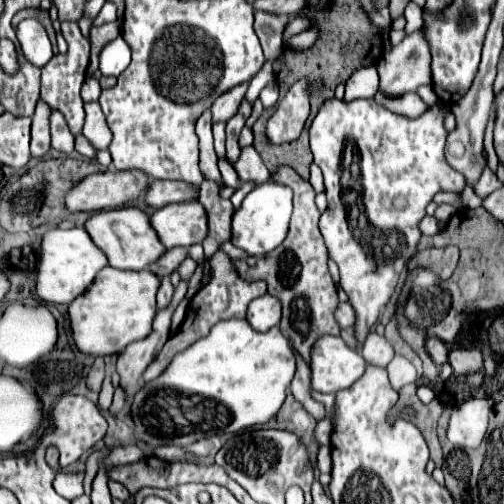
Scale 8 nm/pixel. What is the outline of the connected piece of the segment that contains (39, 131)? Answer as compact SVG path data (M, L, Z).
M38 101L36 113L32 117L32 157L36 159L50 151L48 115L50 115L50 107L44 101Z

